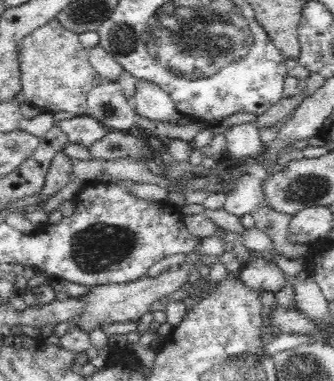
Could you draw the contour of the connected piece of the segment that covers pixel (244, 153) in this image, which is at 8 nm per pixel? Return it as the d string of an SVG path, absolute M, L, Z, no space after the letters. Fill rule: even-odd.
M250 122L228 127L224 131L227 141L226 153L244 161L262 156L266 143L262 142L258 131L258 126Z

